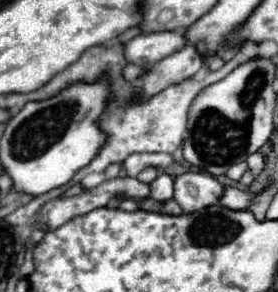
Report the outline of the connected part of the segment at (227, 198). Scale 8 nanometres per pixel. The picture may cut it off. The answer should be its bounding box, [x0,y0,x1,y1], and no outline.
[221,188,251,208]

